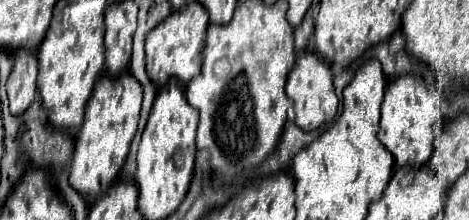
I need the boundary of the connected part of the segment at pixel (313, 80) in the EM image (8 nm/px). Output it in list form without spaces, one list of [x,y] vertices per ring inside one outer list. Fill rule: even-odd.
[[[302,52],[296,58],[296,64],[292,66],[286,82],[286,96],[294,102],[294,116],[296,126],[300,126],[304,132],[316,130],[322,124],[330,122],[336,116],[338,110],[338,98],[334,94],[332,86],[332,74],[330,66],[322,66],[322,58],[316,52]]]

